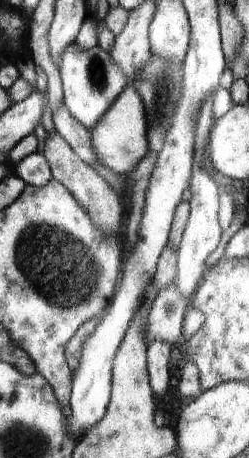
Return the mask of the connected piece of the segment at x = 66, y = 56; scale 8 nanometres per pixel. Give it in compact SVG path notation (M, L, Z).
M70 43L60 55L60 78L64 93L64 106L68 113L80 121L90 131L102 115L110 109L116 97L126 89L131 81L116 67L114 59L100 46L92 49L80 49L78 45Z

